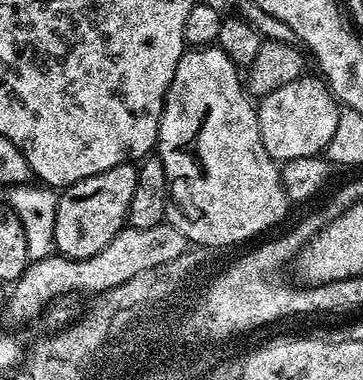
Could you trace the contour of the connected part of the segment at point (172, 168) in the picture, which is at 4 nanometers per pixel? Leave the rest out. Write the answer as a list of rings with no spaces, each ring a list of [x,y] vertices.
[[[218,46],[188,48],[178,62],[178,70],[174,70],[160,115],[160,133],[156,136],[156,143],[158,158],[168,179],[170,202],[166,206],[166,220],[182,233],[185,241],[192,243],[193,240],[201,244],[196,245],[201,249],[232,248],[247,240],[255,241],[268,234],[263,232],[282,223],[290,209],[277,161],[272,160],[270,154],[266,154],[266,146],[262,146],[257,105],[242,87],[241,73],[239,76],[236,72],[239,72],[238,65]]]

